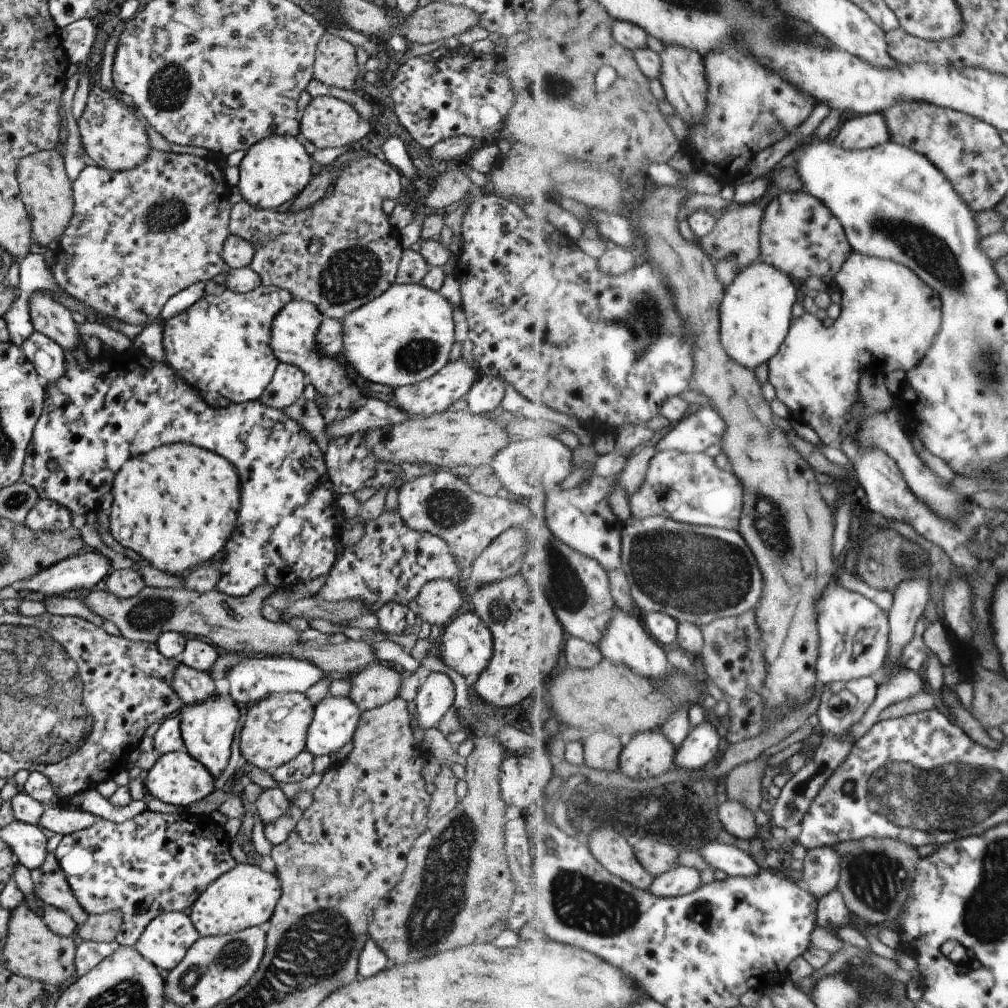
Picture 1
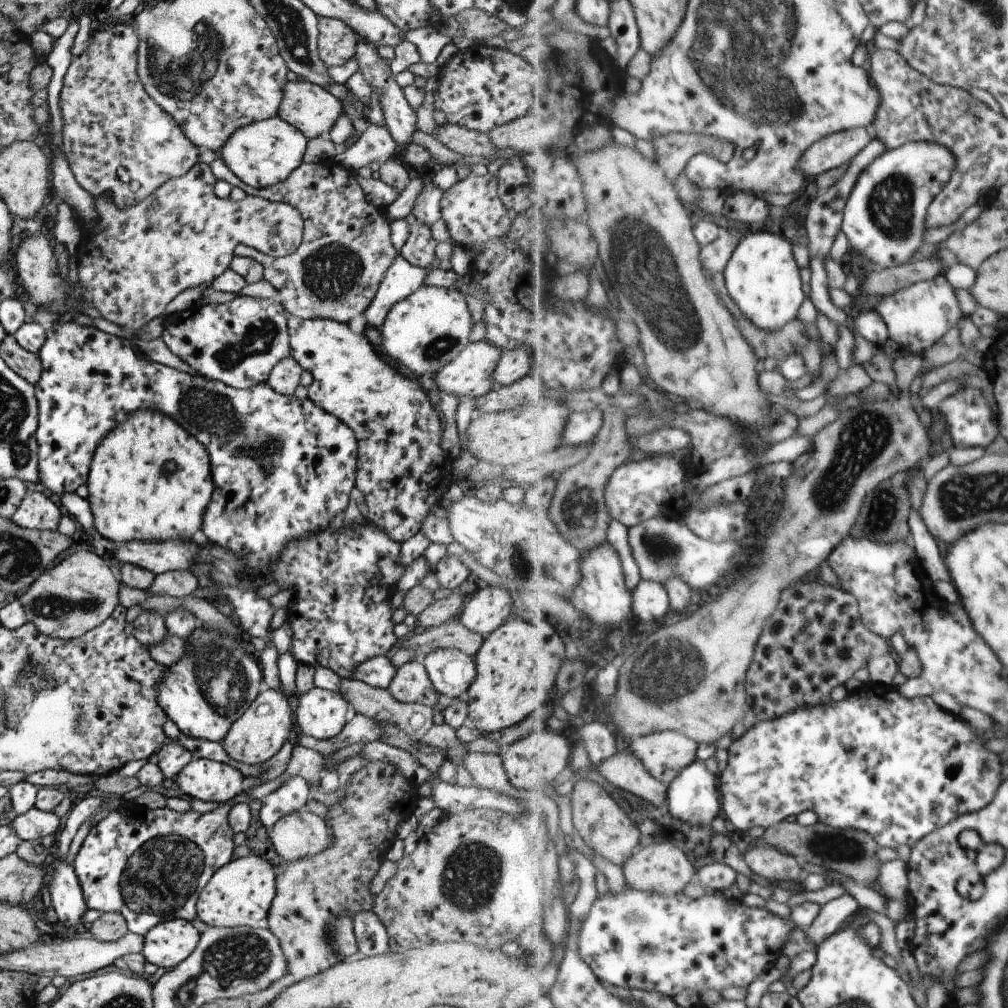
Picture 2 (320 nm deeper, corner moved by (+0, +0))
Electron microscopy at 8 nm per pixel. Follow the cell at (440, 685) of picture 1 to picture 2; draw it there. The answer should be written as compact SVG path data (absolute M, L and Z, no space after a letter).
M435 649L419 661L444 701L463 694L474 679L472 657L457 649Z

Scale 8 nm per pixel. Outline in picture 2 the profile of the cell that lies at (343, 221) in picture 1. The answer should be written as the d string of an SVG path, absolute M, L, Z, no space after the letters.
M220 158L208 165L217 181L225 181L232 187L237 186L246 195L289 203L299 211L302 218L302 239L291 254L284 257L270 257L241 243L236 244L234 248L235 257L250 258L262 266L262 279L269 282L277 291L278 301L285 311L302 319L333 319L344 323L364 313L369 303L375 299L383 273L398 252L389 240L390 228L388 222L382 217L383 209L377 208L365 198L352 171L337 163L330 168L325 168L319 163L301 162L282 181L263 188L253 188L240 181Z

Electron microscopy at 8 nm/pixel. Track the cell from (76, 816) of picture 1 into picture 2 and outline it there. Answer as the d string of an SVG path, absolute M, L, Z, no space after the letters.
M33 806L23 814L16 814L10 826L21 841L35 841L53 835L59 826L59 818L55 813L46 813Z

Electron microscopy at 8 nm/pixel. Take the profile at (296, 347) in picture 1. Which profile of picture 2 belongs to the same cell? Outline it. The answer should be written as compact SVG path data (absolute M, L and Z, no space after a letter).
M290 315L286 320L286 329L289 335L290 357L302 368L307 370L312 376L311 384L306 388L306 396L315 406L326 410L329 414L333 414L342 423L345 423L355 435L356 438L356 469L354 474L354 486L358 492L364 496L364 503L367 506L367 514L365 520L368 523L377 525L379 529L383 529L388 537L394 541L402 543L410 536L413 536L419 528L421 523L425 520L425 516L429 514L431 506L441 502L440 496L447 492L448 486L452 482L453 474L447 468L448 458L447 453L439 447L441 442L441 432L443 430L442 416L438 413L437 408L431 404L427 395L421 386L413 382L413 380L406 378L399 374L399 370L393 368L389 364L383 363L383 357L373 349L373 345L366 339L363 332L355 334L349 329L348 323L337 322L333 319L302 319L295 315Z

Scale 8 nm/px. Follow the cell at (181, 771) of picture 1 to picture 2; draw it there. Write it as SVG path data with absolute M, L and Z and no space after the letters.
M191 759L175 776L179 792L199 800L224 803L245 789L240 770L209 759Z

